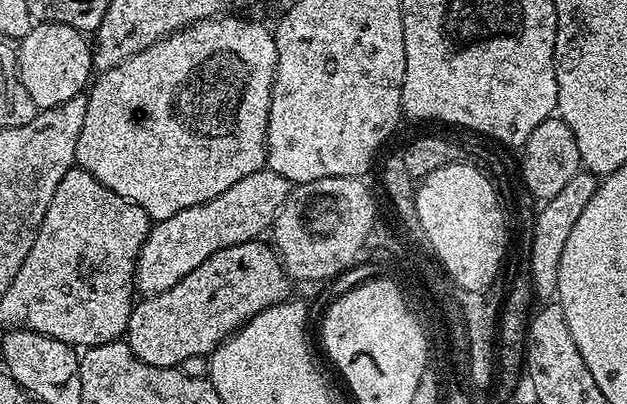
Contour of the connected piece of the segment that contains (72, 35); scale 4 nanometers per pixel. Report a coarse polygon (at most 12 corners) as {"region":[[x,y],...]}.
{"region":[[58,21],[19,38],[16,68],[37,110],[89,88],[92,45]]}

